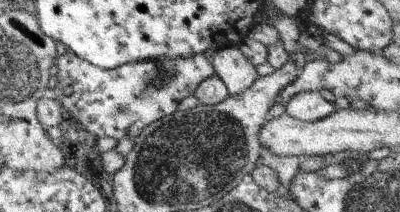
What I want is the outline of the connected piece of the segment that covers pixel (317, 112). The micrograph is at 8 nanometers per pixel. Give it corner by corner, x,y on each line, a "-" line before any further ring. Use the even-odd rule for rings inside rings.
300,92
295,94
287,104
284,104
284,107
284,112
291,118
303,122
313,122
329,116
335,106
325,101
318,92

